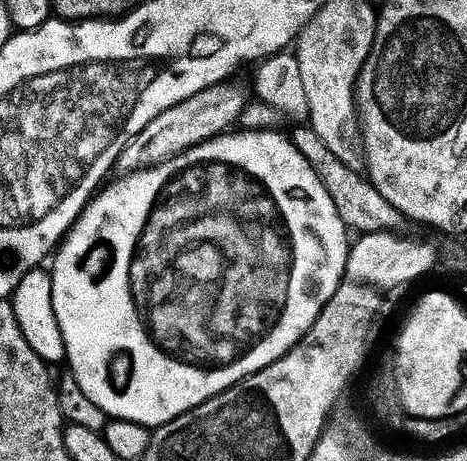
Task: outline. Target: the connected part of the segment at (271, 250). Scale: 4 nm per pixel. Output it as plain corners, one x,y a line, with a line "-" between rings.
227,132
164,164
138,170
135,174
128,174
117,180
119,182
111,181
105,189
91,198
89,206
82,211
53,255
52,307
60,324
60,332
63,333
65,361
70,364
74,382
82,389
83,396
96,409
103,410
107,419
132,421
147,428
157,428
220,396
248,376
268,368
296,346
316,324
328,300
332,300
332,296
336,296
341,288
352,238
349,238
351,235
344,220
340,220
336,212
332,196
328,196
328,188
324,188
312,164
304,160
293,141
287,135
285,138
282,132

